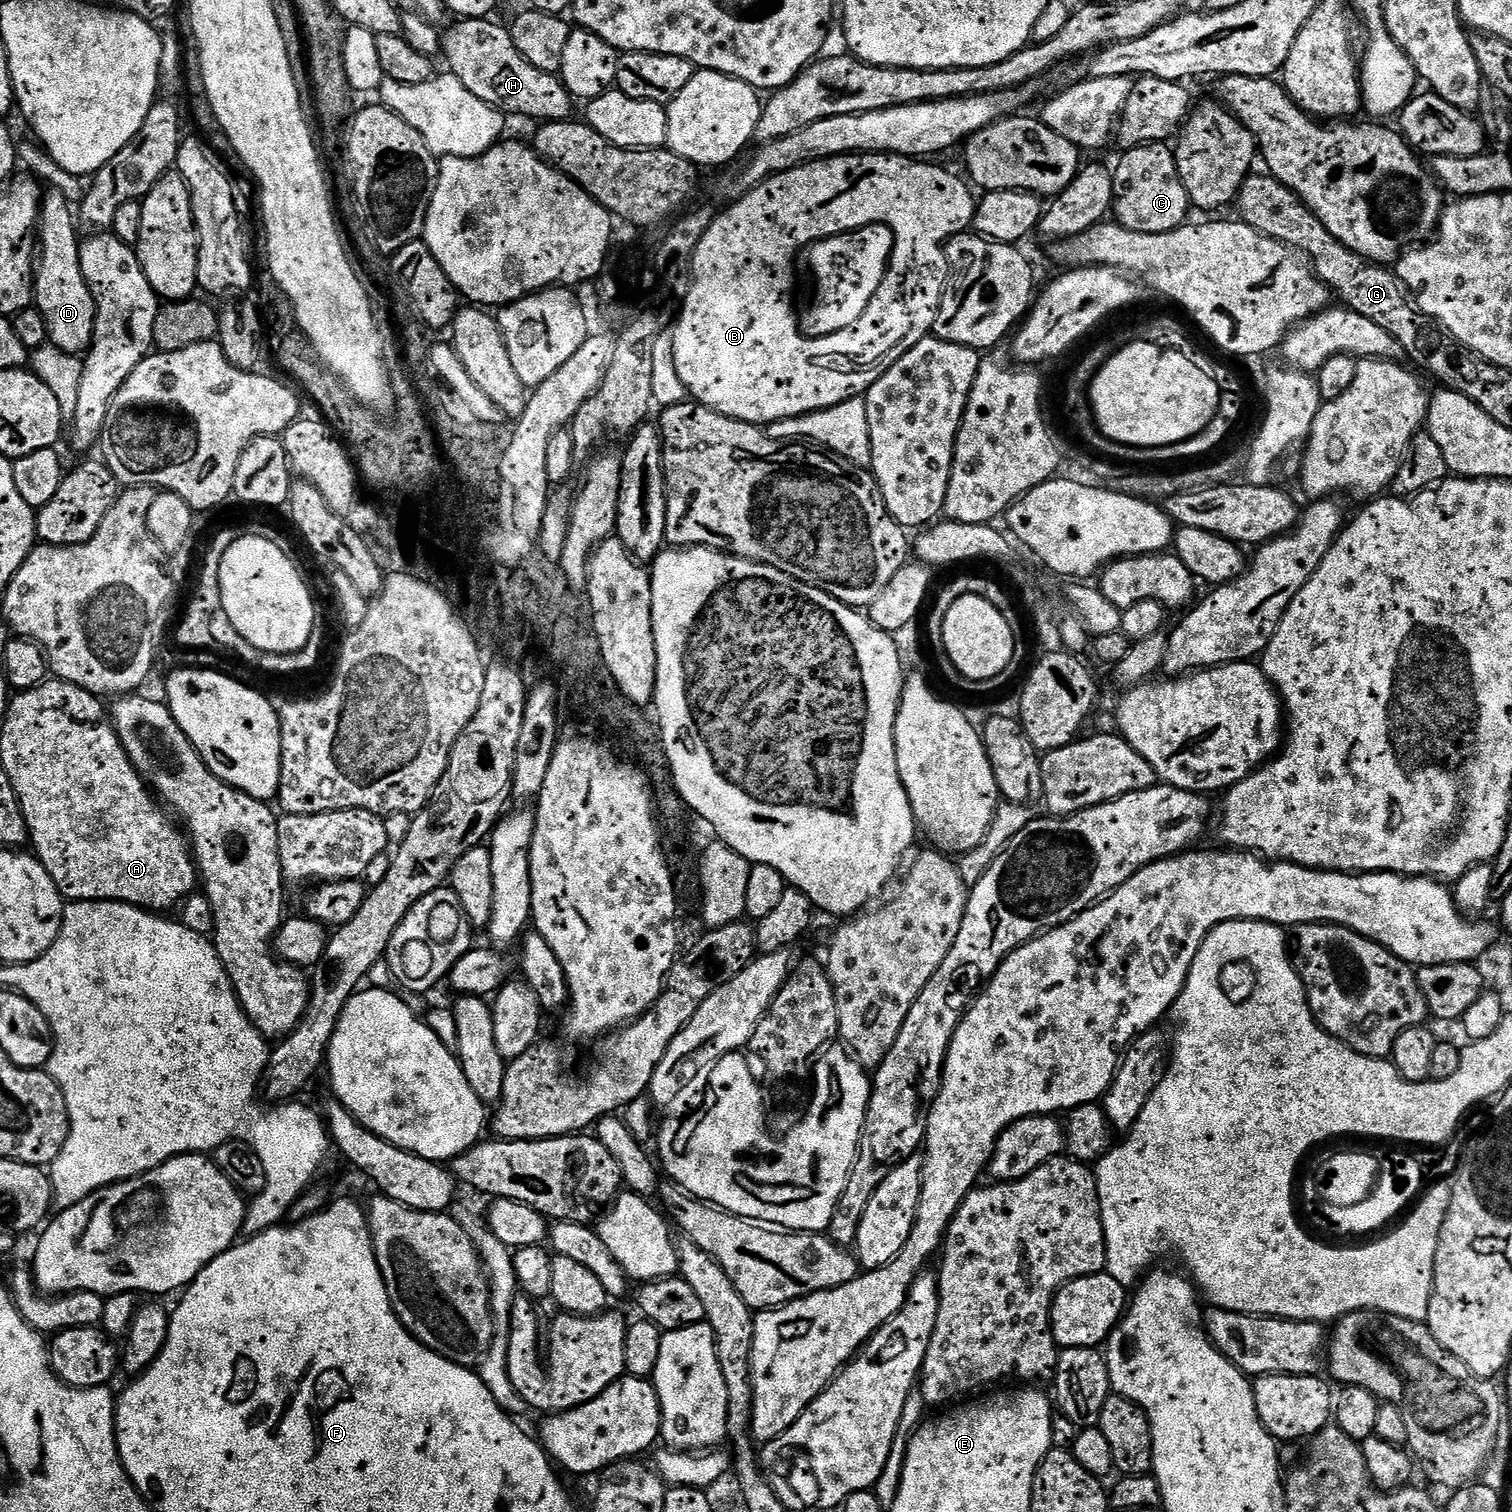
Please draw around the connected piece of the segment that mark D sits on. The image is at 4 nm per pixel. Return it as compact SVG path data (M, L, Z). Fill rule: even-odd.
M45 191L38 221L38 255L34 260L34 307L46 322L48 339L63 352L87 353L96 333L96 303L80 265L81 237L76 236L74 208L60 192Z

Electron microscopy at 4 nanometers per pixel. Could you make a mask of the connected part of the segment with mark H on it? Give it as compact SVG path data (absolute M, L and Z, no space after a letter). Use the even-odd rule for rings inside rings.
M460 18L449 32L443 33L442 56L448 59L447 71L458 77L462 86L474 94L474 98L482 98L482 102L509 117L529 116L535 122L569 119L573 115L574 100L568 95L568 89L559 75L538 70L538 66L530 66L530 62L518 54L511 31L494 21L492 18Z

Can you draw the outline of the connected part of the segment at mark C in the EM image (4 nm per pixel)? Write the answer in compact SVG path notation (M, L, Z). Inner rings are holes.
M1164 142L1139 144L1136 148L1127 149L1124 157L1114 164L1111 215L1115 223L1121 224L1126 230L1162 234L1181 227L1189 219L1188 191L1178 174L1176 153L1168 147Z

